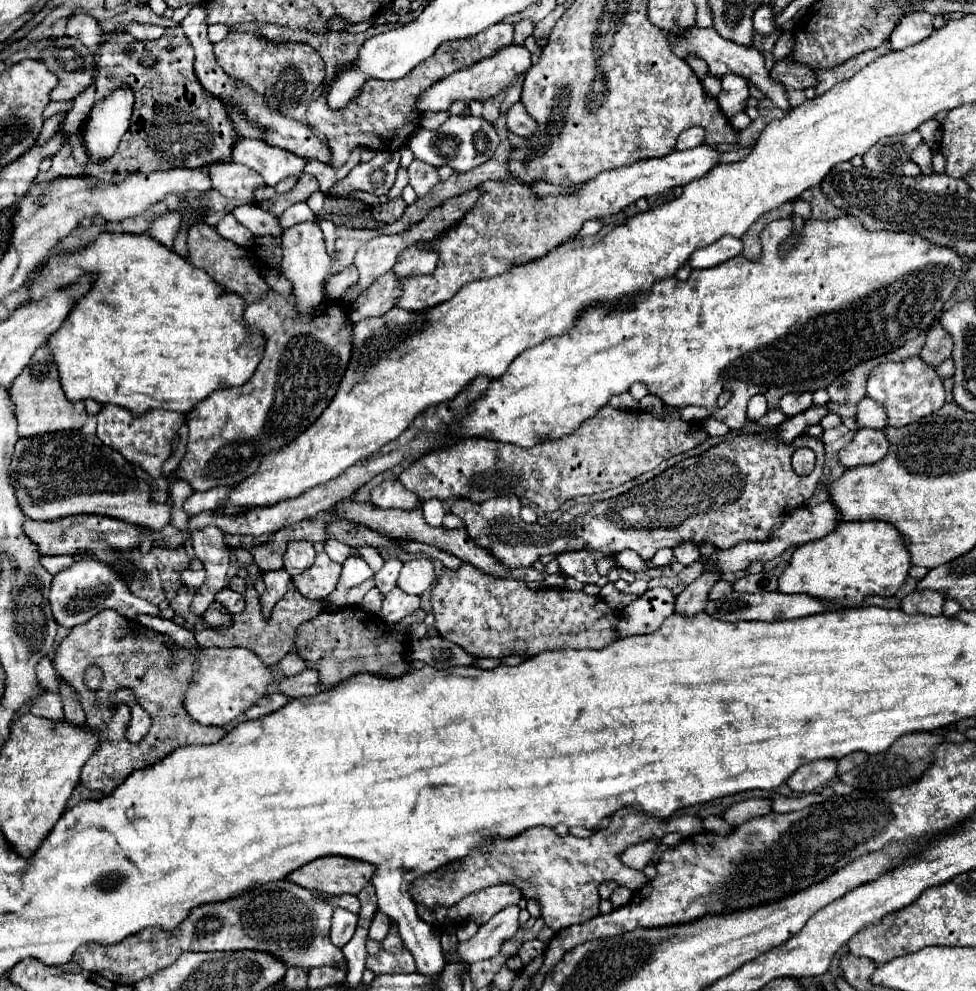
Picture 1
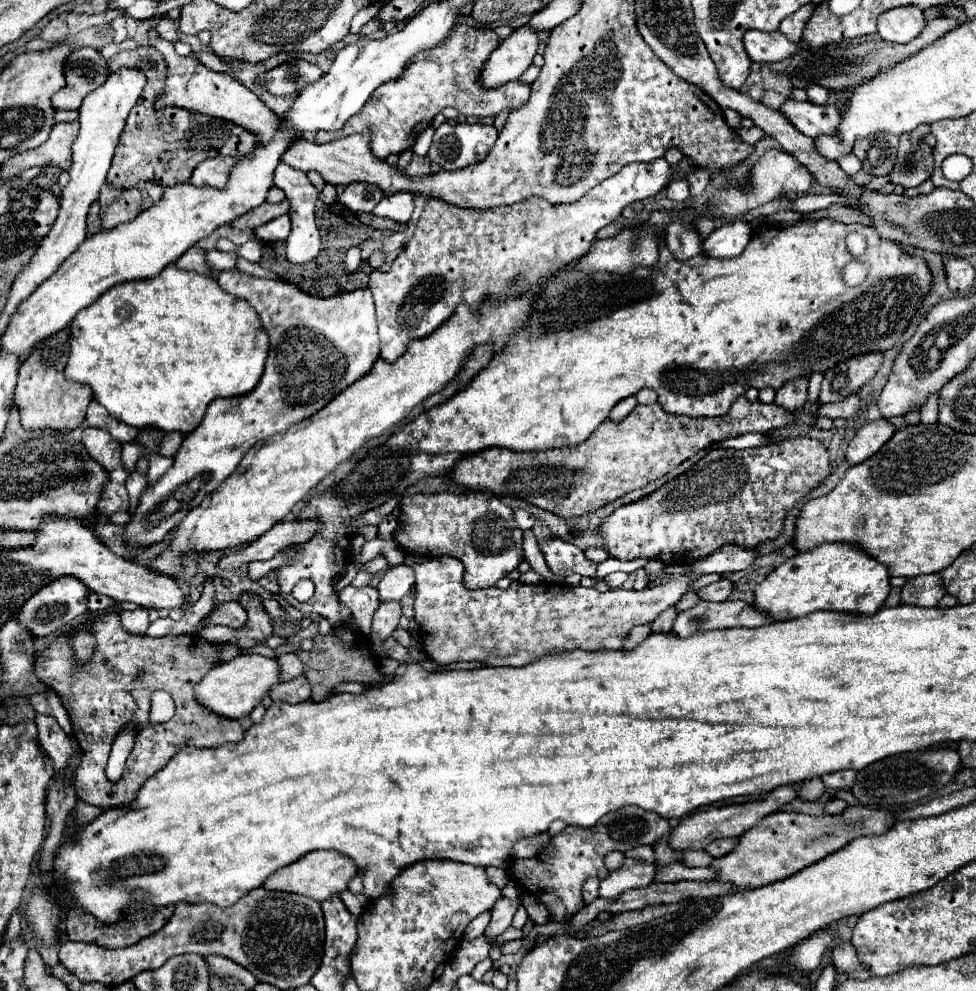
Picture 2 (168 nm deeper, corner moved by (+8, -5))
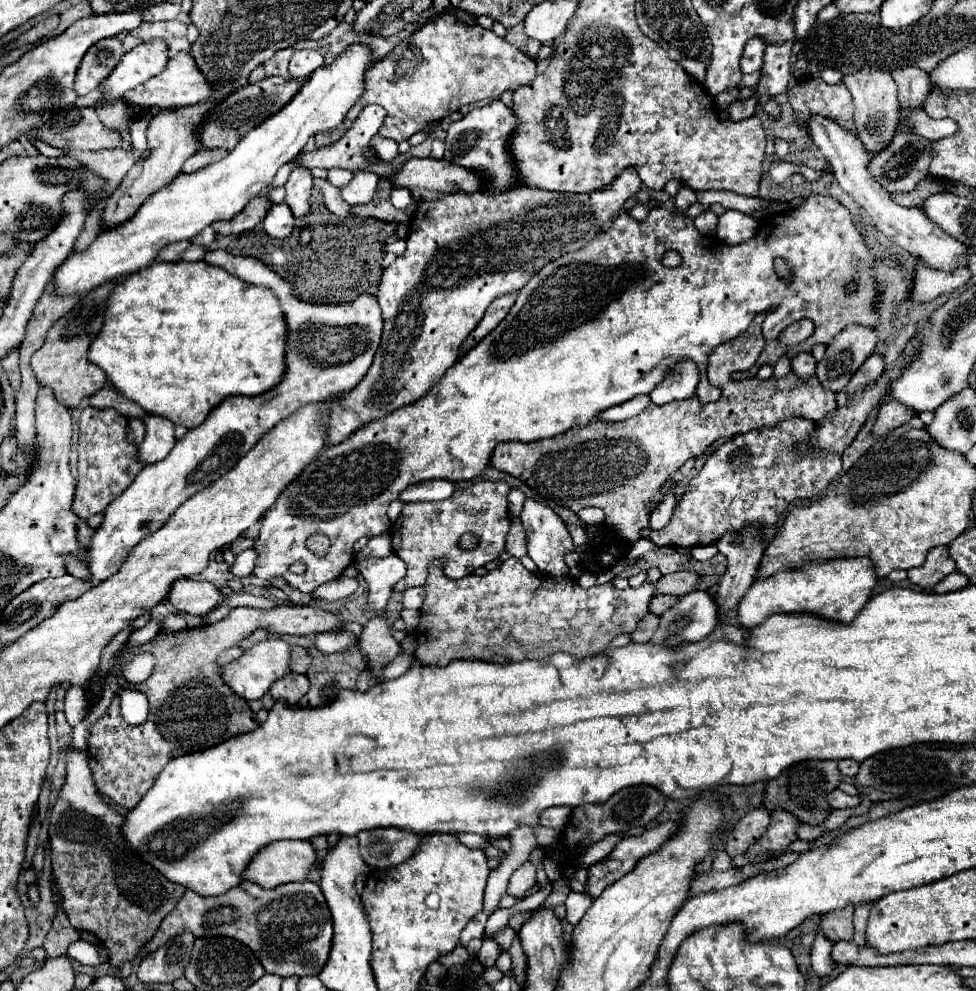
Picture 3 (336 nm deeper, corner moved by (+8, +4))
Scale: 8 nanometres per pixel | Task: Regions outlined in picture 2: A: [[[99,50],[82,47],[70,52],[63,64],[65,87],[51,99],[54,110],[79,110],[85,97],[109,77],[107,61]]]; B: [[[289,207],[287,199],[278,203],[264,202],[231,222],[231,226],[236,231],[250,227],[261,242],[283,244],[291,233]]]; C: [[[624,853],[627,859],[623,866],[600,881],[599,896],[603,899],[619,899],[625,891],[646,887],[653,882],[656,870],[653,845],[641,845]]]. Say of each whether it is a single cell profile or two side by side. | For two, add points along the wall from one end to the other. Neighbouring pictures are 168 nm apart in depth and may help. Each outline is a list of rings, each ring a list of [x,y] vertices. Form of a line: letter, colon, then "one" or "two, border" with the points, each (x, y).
A: one
B: two, border (288, 214), (279, 214), (253, 229)
C: two, border (627, 858), (641, 859), (654, 864)

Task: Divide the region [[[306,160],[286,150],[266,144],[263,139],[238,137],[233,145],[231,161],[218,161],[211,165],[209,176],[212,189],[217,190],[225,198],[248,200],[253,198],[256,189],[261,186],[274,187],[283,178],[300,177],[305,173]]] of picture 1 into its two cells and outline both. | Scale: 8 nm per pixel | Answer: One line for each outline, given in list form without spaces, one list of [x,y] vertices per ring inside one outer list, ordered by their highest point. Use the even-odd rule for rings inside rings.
[[[238,137],[233,145],[231,161],[255,170],[268,187],[274,187],[283,178],[300,177],[306,167],[306,160],[292,152],[270,146],[263,139],[245,137]]]
[[[233,161],[213,163],[209,176],[212,189],[230,199],[248,200],[254,197],[256,189],[265,185],[263,178],[255,170]]]

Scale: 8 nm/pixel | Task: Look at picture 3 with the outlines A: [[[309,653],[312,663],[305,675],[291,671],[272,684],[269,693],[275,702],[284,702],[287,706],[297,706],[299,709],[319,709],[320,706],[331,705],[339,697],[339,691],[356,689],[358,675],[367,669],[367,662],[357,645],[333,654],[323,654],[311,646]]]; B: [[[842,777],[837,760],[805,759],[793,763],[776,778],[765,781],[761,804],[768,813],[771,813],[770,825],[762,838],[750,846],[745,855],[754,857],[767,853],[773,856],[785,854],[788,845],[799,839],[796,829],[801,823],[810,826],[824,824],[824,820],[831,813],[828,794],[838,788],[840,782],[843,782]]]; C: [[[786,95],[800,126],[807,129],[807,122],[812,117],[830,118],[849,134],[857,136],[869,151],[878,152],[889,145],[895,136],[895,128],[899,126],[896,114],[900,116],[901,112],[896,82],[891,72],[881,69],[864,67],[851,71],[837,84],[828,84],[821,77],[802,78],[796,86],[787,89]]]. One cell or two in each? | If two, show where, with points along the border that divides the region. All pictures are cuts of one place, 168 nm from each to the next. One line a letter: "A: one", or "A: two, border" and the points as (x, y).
A: two, border (305, 674), (309, 687), (299, 699), (297, 705)
B: two, border (771, 813), (776, 808), (784, 809), (800, 823)
C: two, border (840, 81), (846, 86), (852, 98), (854, 108), (853, 122), (856, 126), (857, 135)

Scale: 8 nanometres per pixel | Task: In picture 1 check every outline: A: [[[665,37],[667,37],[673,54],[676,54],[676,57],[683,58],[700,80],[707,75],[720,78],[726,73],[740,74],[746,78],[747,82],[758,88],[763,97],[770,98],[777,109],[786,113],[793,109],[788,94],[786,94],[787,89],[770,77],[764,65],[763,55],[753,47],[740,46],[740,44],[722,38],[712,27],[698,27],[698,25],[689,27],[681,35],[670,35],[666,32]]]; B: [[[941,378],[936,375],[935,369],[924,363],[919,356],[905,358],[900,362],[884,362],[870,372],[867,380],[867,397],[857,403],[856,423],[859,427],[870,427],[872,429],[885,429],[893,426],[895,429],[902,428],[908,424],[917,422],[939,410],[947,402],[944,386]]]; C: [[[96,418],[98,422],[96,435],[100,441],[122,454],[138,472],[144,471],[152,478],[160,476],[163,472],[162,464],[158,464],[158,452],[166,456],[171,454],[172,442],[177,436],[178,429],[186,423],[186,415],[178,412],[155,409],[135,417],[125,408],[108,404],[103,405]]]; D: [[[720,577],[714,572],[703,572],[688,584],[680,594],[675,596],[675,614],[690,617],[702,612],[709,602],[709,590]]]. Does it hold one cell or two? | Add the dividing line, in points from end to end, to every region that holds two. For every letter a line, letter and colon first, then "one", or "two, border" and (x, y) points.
A: two, border (683, 59), (689, 53), (700, 57), (707, 66), (708, 74)
B: two, border (867, 397), (871, 397), (884, 406), (888, 425)
C: one
D: one

